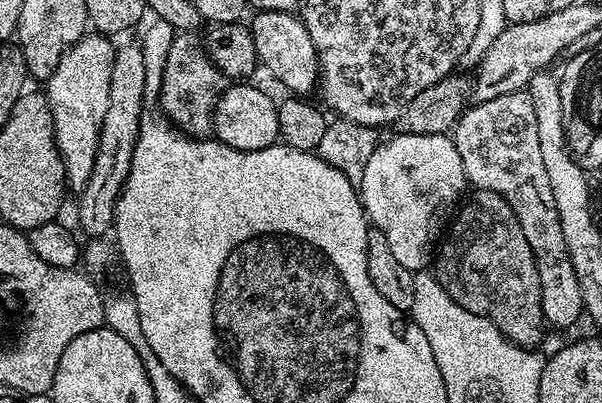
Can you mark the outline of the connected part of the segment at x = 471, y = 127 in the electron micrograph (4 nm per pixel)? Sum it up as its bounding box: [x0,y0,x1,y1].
[454,91,584,328]

